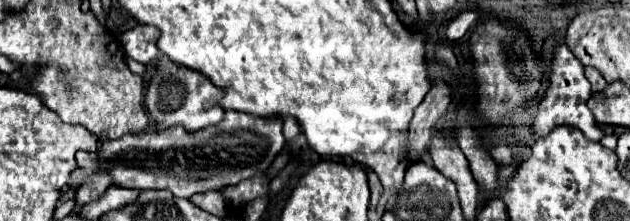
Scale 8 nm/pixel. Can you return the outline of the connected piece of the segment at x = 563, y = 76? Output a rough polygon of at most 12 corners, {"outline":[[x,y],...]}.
{"outline":[[563,44],[533,120],[535,138],[575,126],[599,142],[583,64]]}

